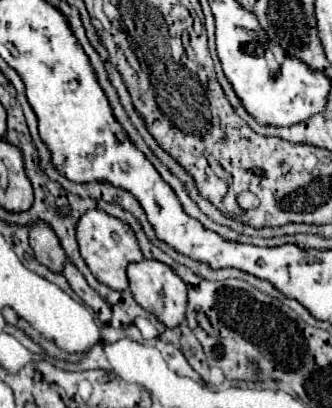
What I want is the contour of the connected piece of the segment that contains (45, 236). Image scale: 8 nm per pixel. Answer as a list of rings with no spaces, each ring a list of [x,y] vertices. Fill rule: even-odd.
[[[36,220],[30,226],[28,236],[30,236],[30,246],[34,250],[36,260],[54,272],[60,272],[66,262],[66,254],[60,246],[60,240],[58,240],[56,232],[52,230],[52,226],[42,220]]]

